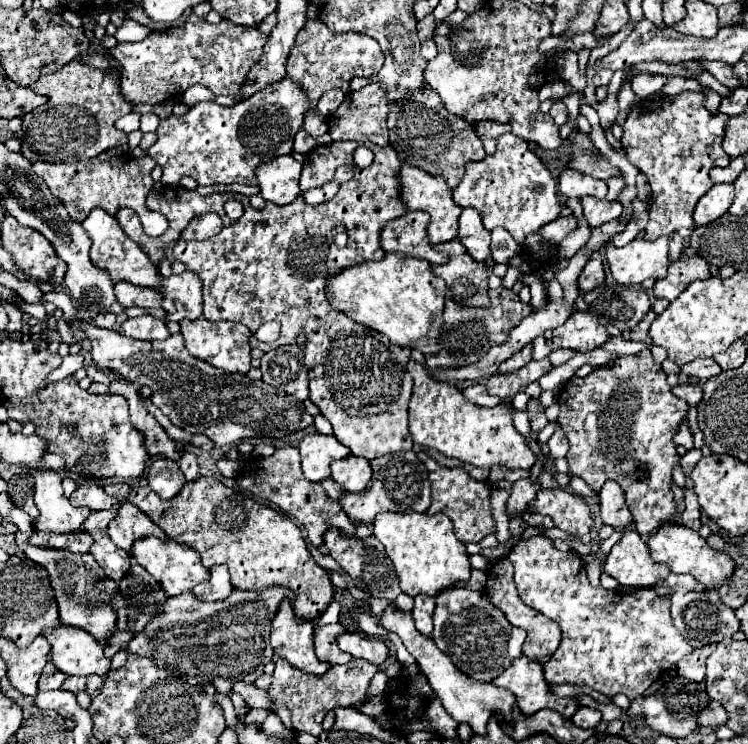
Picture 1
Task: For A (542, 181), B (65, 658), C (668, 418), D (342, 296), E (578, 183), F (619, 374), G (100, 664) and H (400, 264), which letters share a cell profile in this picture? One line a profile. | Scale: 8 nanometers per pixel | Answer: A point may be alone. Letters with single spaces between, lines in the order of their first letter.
A
B G
C F
D H
E

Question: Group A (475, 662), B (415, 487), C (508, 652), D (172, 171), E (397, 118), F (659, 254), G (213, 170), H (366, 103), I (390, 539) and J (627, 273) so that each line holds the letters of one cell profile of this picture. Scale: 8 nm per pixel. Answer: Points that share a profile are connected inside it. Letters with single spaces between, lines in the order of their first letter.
A C
B
D G
E
F J
H
I

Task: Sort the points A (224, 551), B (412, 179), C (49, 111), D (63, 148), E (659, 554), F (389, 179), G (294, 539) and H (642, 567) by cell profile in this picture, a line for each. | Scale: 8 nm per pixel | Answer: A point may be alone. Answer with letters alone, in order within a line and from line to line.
A G
B
C D
E
F
H

